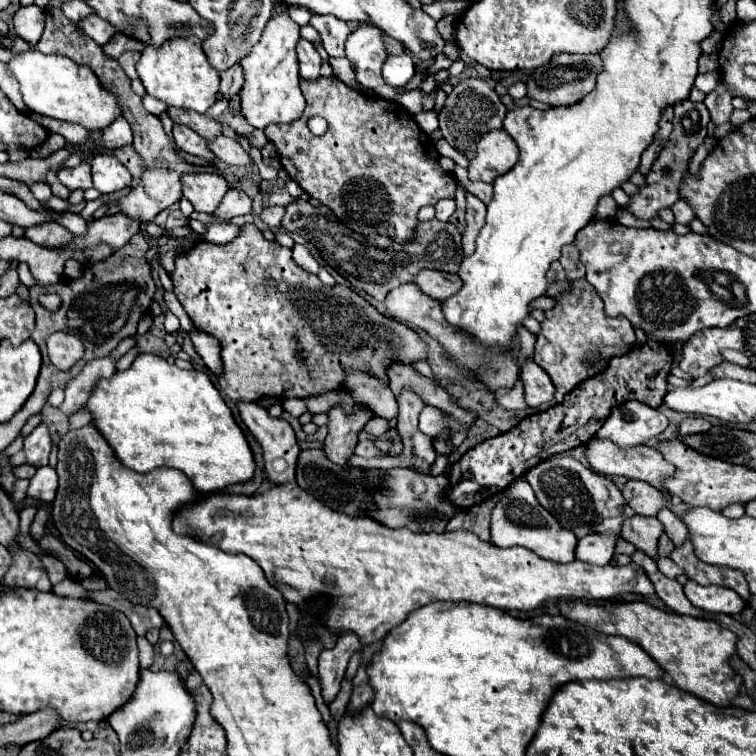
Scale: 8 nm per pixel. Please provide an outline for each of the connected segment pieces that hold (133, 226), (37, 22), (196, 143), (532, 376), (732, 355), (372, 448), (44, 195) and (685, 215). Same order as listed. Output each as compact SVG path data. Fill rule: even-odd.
M122 213L104 215L102 219L96 219L92 225L88 225L86 237L76 237L68 247L92 247L98 243L108 243L112 249L120 249L132 239L132 235L138 233L140 225L140 219L132 219Z
M36 5L20 7L14 13L14 29L24 41L28 41L34 47L38 43L38 39L42 37L44 11L40 7L36 7Z
M176 123L174 129L172 129L172 135L174 135L176 145L178 145L182 151L186 151L186 153L190 153L190 155L196 155L196 157L202 157L202 159L206 159L206 161L214 161L214 155L212 155L212 151L208 149L206 139L200 137L200 135L198 135L196 131L192 131L190 127Z
M526 359L520 369L520 379L524 383L524 399L528 407L538 407L540 403L554 399L554 385L548 373L538 367L532 359Z
M722 351L720 355L724 357L724 361L730 361L730 363L736 363L736 365L740 365L740 367L752 369L752 365L748 363L748 357L746 357L744 353L740 353L740 351Z
M366 439L366 441L358 441L354 453L360 455L360 457L384 457L384 455L388 455L388 453L380 451L380 449L374 445L374 441L370 441L370 439Z
M42 181L32 183L32 185L30 185L30 191L32 191L32 195L34 195L38 201L48 201L48 199L52 197L50 187L48 187L46 183L42 183Z
M678 201L678 203L674 203L674 207L670 209L672 213L674 213L674 219L676 219L676 223L682 223L682 225L688 225L692 219L694 219L694 213L692 213L692 209L690 209L690 205L686 203L686 201Z

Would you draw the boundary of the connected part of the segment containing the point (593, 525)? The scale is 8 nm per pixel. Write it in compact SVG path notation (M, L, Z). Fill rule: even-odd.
M550 457L532 467L526 473L526 479L532 485L540 505L550 511L556 521L562 527L570 529L578 539L588 533L620 533L622 521L634 515L620 489L610 479L594 473L572 457Z

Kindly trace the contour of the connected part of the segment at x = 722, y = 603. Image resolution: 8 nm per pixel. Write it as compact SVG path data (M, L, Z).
M688 581L684 585L686 597L700 609L710 613L726 613L726 615L738 615L746 601L740 599L740 595L728 587L720 585L698 585L696 581Z

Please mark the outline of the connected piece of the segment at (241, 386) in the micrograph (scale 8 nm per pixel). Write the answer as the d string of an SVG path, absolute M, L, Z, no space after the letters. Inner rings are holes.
M244 225L242 233L226 245L196 243L190 251L176 257L176 271L170 279L174 283L174 295L194 327L220 341L224 371L218 375L218 383L232 401L258 401L262 397L278 401L290 397L308 399L326 391L346 389L346 375L352 371L362 371L376 379L380 377L388 385L388 363L414 365L426 361L428 347L416 331L378 313L376 307L348 285L326 287L316 275L294 263L290 249L280 247L276 241L266 241L254 225ZM260 285L270 287L276 293L260 297L256 293ZM296 351L300 351L304 359L296 359Z

